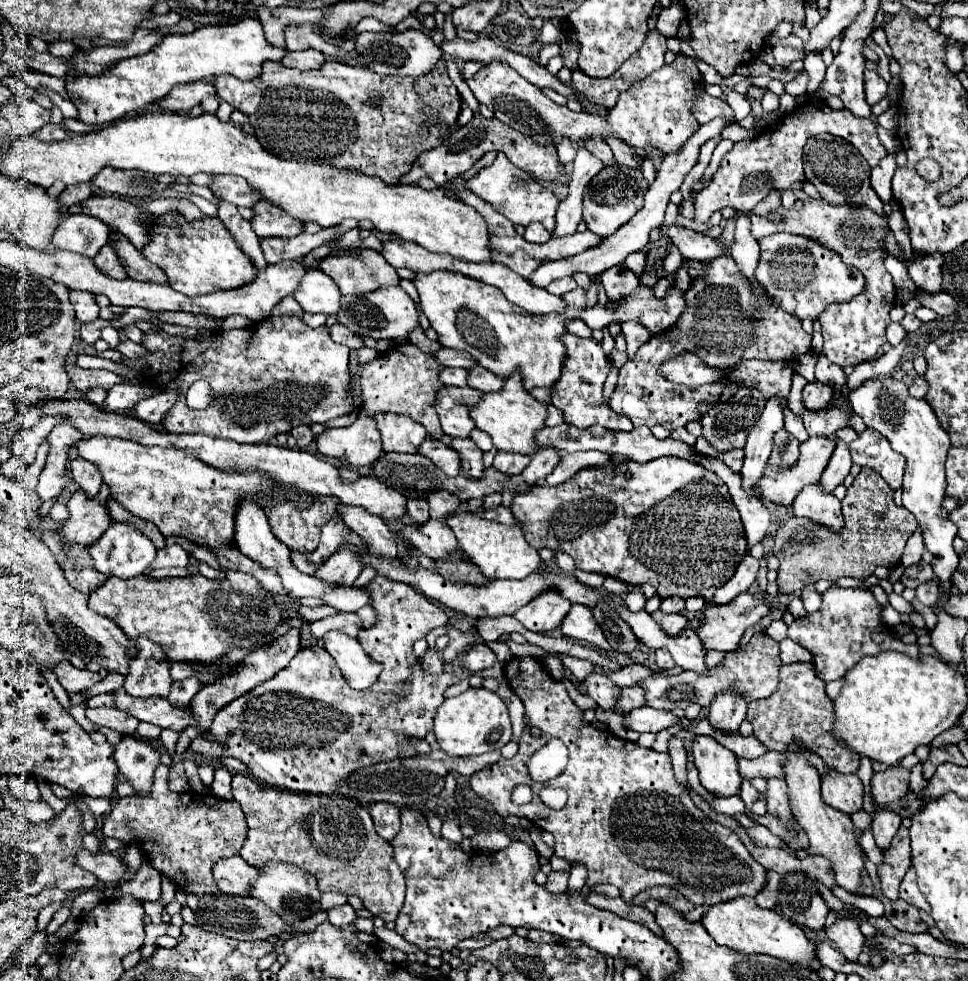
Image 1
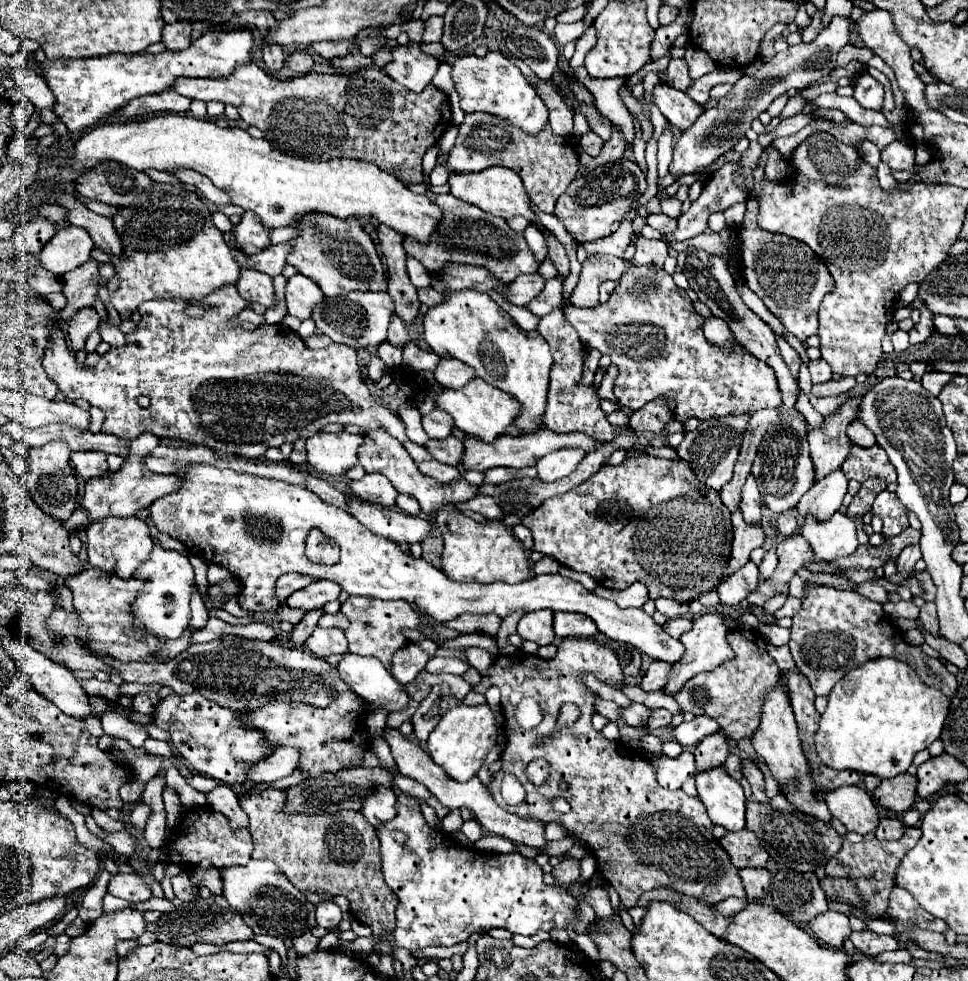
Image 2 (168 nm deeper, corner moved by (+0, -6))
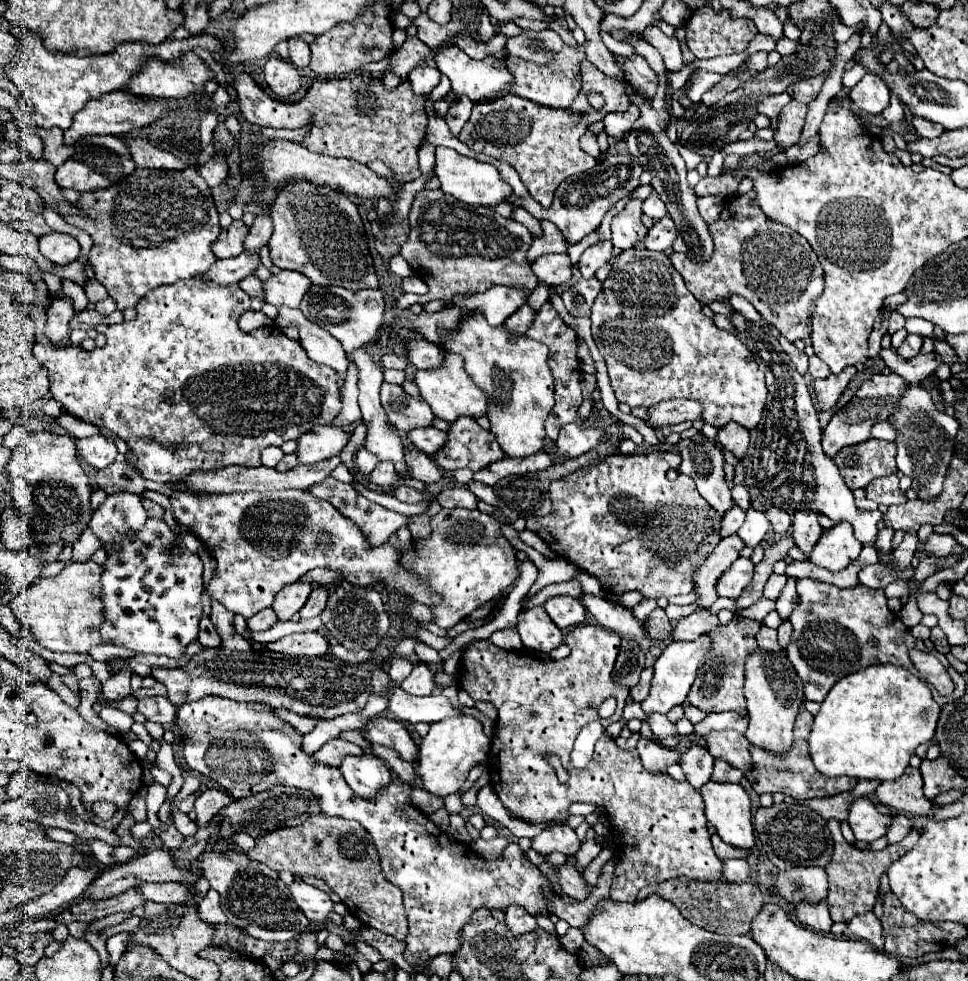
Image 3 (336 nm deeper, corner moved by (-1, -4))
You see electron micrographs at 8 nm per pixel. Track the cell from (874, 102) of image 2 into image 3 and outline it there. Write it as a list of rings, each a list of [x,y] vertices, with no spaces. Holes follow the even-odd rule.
[[[864,74],[864,78],[850,90],[850,100],[854,108],[864,114],[882,114],[890,104],[890,90],[874,74]]]

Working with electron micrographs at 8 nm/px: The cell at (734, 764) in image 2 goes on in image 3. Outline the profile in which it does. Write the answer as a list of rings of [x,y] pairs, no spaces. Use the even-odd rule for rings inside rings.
[[[724,760],[714,762],[714,772],[712,772],[714,782],[740,782],[742,776],[744,774],[740,774],[740,770],[736,770],[732,764],[728,764]]]

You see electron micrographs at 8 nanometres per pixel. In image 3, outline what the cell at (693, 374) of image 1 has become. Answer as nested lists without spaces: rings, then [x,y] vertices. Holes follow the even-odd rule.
[[[628,248],[612,260],[608,276],[618,276],[620,280],[604,280],[604,292],[596,298],[590,318],[592,336],[606,362],[618,402],[628,404],[630,408],[652,408],[664,400],[692,398],[702,404],[704,422],[716,428],[722,428],[728,422],[738,422],[748,430],[756,428],[768,394],[764,374],[756,366],[756,358],[752,358],[752,352],[736,336],[720,330],[712,318],[702,312],[700,302],[696,302],[688,292],[670,258],[664,252]]]

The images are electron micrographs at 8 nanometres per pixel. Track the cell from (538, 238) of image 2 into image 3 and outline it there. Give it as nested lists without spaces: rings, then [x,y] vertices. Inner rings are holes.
[[[544,254],[534,264],[532,270],[540,282],[546,286],[560,286],[572,278],[574,264],[568,254]]]

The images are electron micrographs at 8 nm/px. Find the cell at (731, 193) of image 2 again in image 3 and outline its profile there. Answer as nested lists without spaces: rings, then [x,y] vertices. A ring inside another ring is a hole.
[[[664,216],[662,220],[658,220],[646,234],[644,238],[644,246],[648,250],[666,250],[668,246],[672,246],[676,238],[676,230],[674,230],[674,222],[672,218]]]

